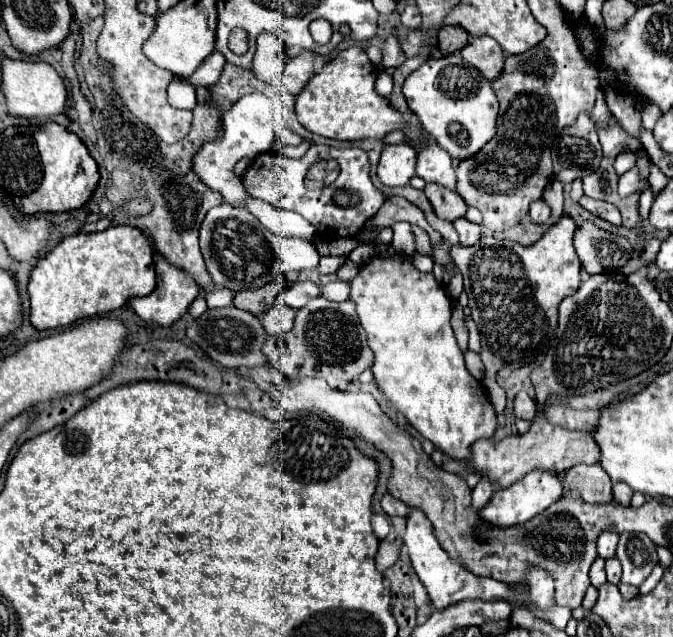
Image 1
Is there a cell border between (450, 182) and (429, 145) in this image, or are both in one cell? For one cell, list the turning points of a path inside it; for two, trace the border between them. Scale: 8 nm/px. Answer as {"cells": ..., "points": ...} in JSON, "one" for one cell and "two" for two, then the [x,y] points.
{"cells":"one","points":[[440,163]]}

